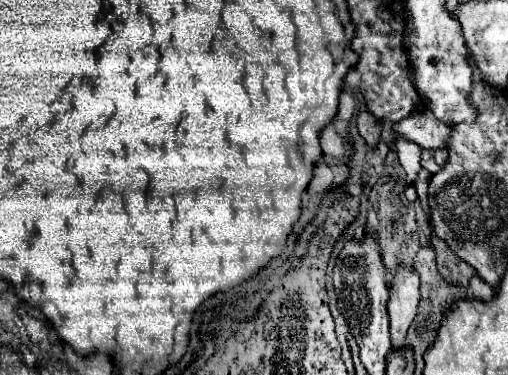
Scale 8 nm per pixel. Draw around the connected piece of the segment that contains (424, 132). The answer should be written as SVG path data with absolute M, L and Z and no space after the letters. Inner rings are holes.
M428 108L416 110L412 116L404 118L400 124L394 126L398 134L404 138L416 142L422 148L446 148L448 136L452 132L452 126L440 122Z

